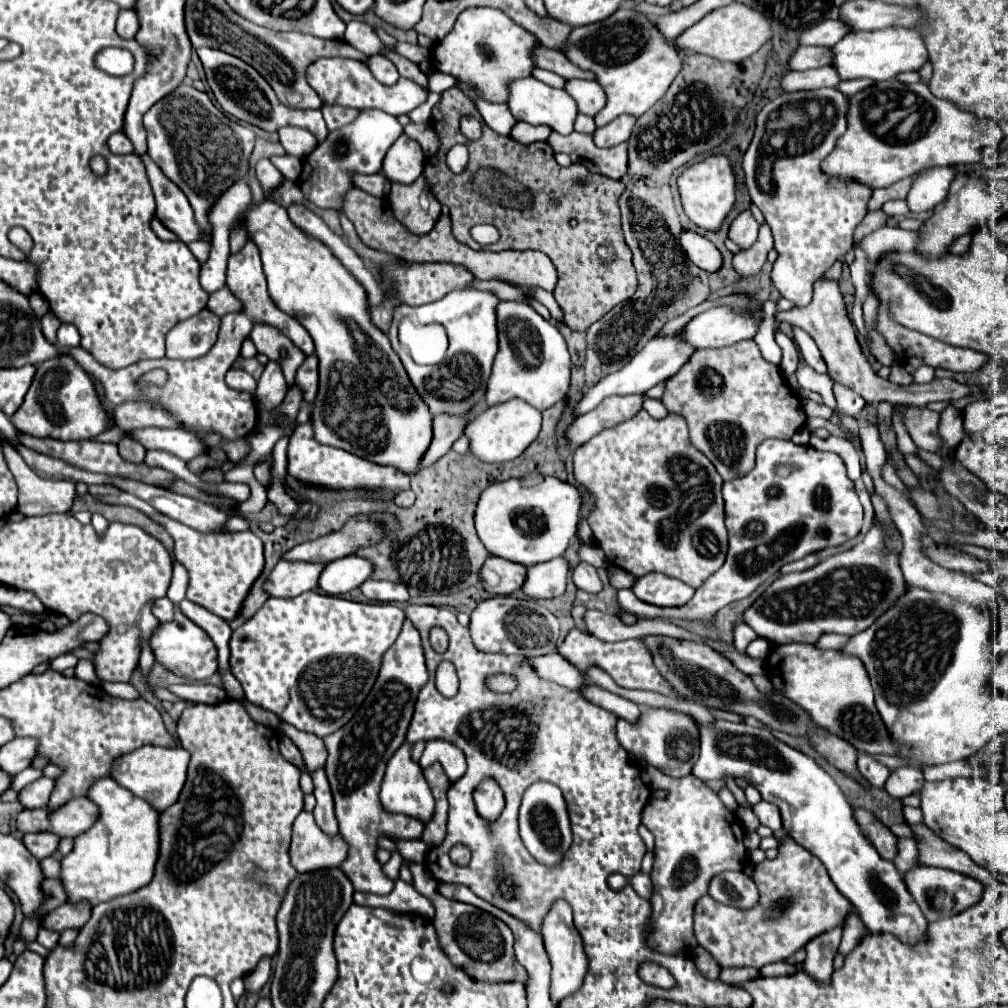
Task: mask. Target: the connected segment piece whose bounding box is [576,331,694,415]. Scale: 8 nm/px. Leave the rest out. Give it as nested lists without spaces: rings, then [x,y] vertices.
[[[678,331],[678,333],[674,333],[674,335],[654,337],[654,339],[648,341],[646,347],[644,347],[640,353],[636,353],[636,355],[630,359],[630,363],[626,363],[620,371],[616,371],[616,373],[604,377],[600,383],[596,383],[594,387],[590,387],[590,389],[584,393],[582,401],[578,403],[576,415],[584,415],[584,413],[592,411],[594,407],[598,407],[598,403],[600,403],[602,399],[606,399],[606,397],[610,397],[610,395],[632,395],[632,393],[640,393],[640,395],[642,395],[642,393],[646,393],[648,389],[652,389],[652,387],[658,385],[660,381],[666,381],[666,379],[670,379],[672,375],[676,375],[676,373],[682,369],[682,365],[690,359],[692,353],[694,353],[694,347],[682,339],[682,331]]]

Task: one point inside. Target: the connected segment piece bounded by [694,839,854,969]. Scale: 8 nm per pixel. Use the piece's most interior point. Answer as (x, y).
(798, 901)

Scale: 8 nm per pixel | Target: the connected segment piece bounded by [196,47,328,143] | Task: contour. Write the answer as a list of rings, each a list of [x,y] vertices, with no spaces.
[[[202,47],[196,52],[198,57],[200,57],[200,61],[202,61],[202,65],[204,65],[208,85],[210,85],[214,97],[218,99],[218,103],[222,105],[222,109],[226,113],[234,115],[238,121],[252,123],[252,125],[262,127],[266,131],[278,131],[284,125],[296,125],[296,127],[304,127],[304,129],[312,131],[316,135],[318,143],[322,143],[326,139],[328,129],[326,129],[326,123],[324,123],[320,111],[310,111],[310,109],[298,111],[298,109],[290,109],[286,105],[282,105],[276,99],[272,87],[250,65],[244,65],[244,63],[222,63],[222,55],[216,55],[216,49],[208,49],[208,47]]]

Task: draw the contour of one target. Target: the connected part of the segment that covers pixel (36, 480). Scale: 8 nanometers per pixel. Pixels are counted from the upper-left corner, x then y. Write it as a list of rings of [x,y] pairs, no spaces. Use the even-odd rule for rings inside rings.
[[[4,445],[8,467],[18,485],[16,511],[22,515],[48,515],[69,512],[76,493],[71,481],[44,481],[28,469],[24,459],[10,445]]]

